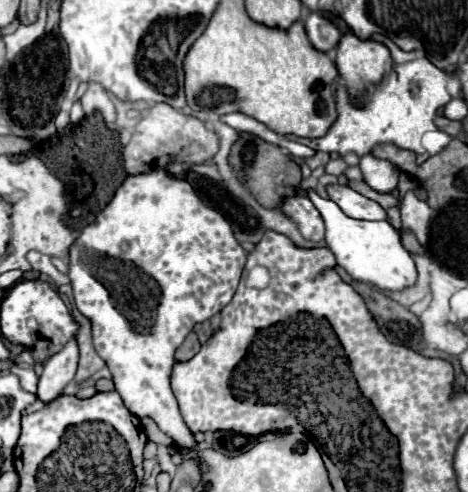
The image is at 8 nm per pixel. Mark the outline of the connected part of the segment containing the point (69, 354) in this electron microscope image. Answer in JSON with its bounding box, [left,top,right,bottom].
[38,337,78,403]

